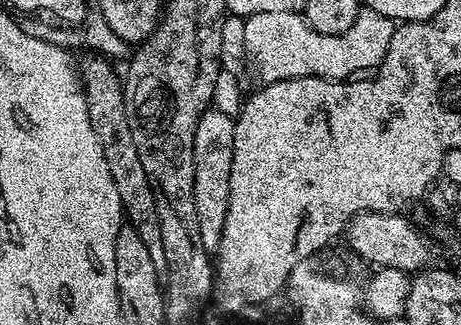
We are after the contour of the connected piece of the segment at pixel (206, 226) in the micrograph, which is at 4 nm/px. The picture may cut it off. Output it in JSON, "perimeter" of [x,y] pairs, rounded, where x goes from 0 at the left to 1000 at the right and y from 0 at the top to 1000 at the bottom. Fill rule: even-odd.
{"perimeter":[[[453,329],[430,366],[430,391],[421,403],[421,640],[430,649],[430,711],[438,723],[438,748],[445,766],[466,772],[482,735],[482,698],[490,698],[490,637],[499,637],[499,514],[508,505],[508,403],[512,400],[510,369],[501,357],[492,360],[482,338],[471,329]]]}

